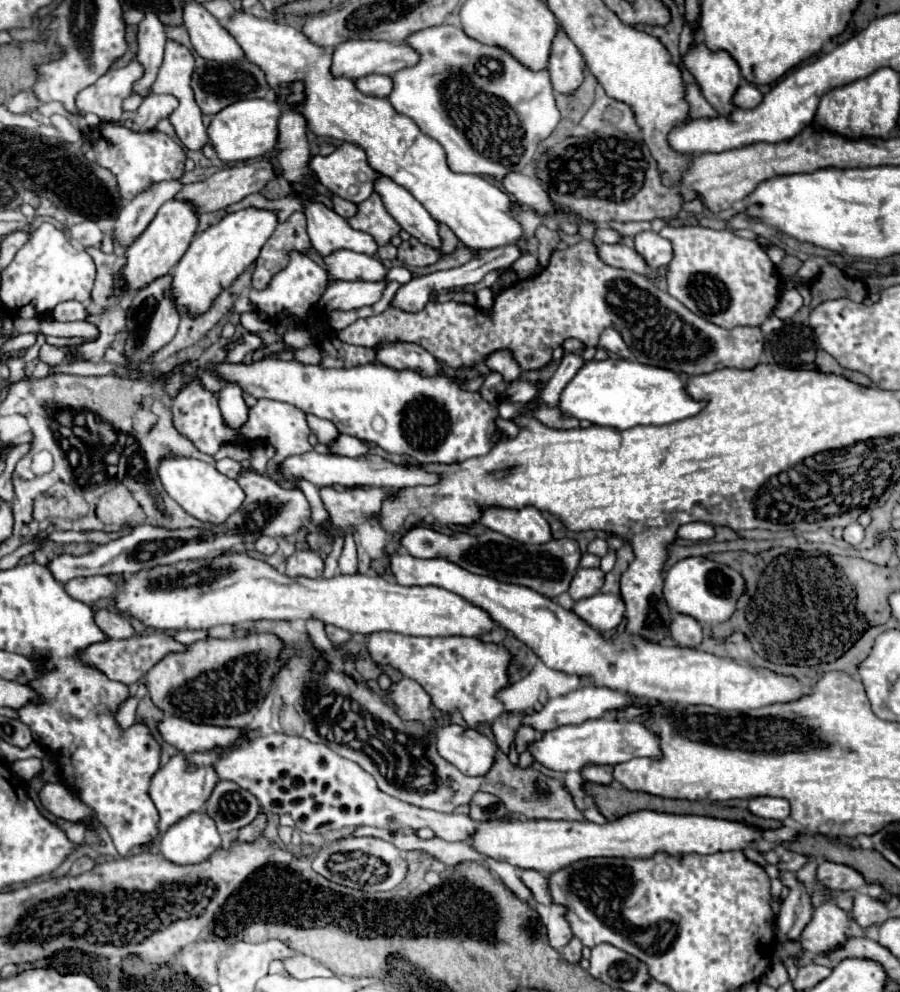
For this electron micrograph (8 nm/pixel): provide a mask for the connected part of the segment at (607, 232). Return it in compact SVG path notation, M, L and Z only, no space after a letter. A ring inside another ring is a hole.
M595 226L595 238L605 244L623 244L623 236L609 226Z

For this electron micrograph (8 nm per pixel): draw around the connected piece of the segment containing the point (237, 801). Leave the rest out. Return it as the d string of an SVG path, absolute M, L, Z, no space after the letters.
M221 780L205 804L205 814L215 820L217 830L223 834L249 824L257 816L259 808L261 806L251 792L245 792L235 782Z

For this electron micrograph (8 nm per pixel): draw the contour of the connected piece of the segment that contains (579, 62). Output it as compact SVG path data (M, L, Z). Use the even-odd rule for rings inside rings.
M563 30L557 32L549 58L549 76L557 94L573 96L585 78L585 62Z

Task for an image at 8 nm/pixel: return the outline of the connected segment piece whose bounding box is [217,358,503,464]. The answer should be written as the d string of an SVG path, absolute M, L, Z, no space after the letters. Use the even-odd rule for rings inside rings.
M263 358L249 366L245 364L221 364L217 372L229 380L237 382L241 390L249 392L255 398L271 398L297 406L307 414L315 414L319 418L331 420L339 432L355 436L363 442L373 442L381 446L385 452L407 456L417 464L455 464L465 462L469 458L479 458L489 454L495 444L503 440L503 430L495 424L499 418L497 402L487 402L479 392L469 392L461 388L459 378L451 378L445 374L437 376L421 376L413 370L397 370L377 362L353 366L353 368L323 368L311 366L297 360L285 362L279 358Z

